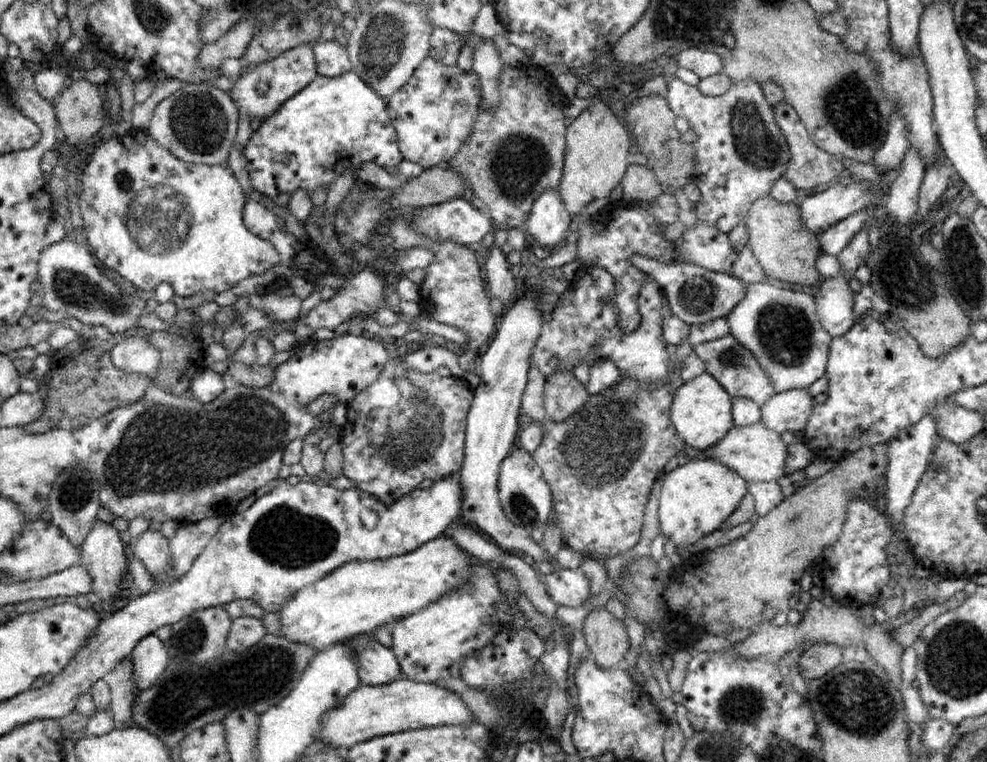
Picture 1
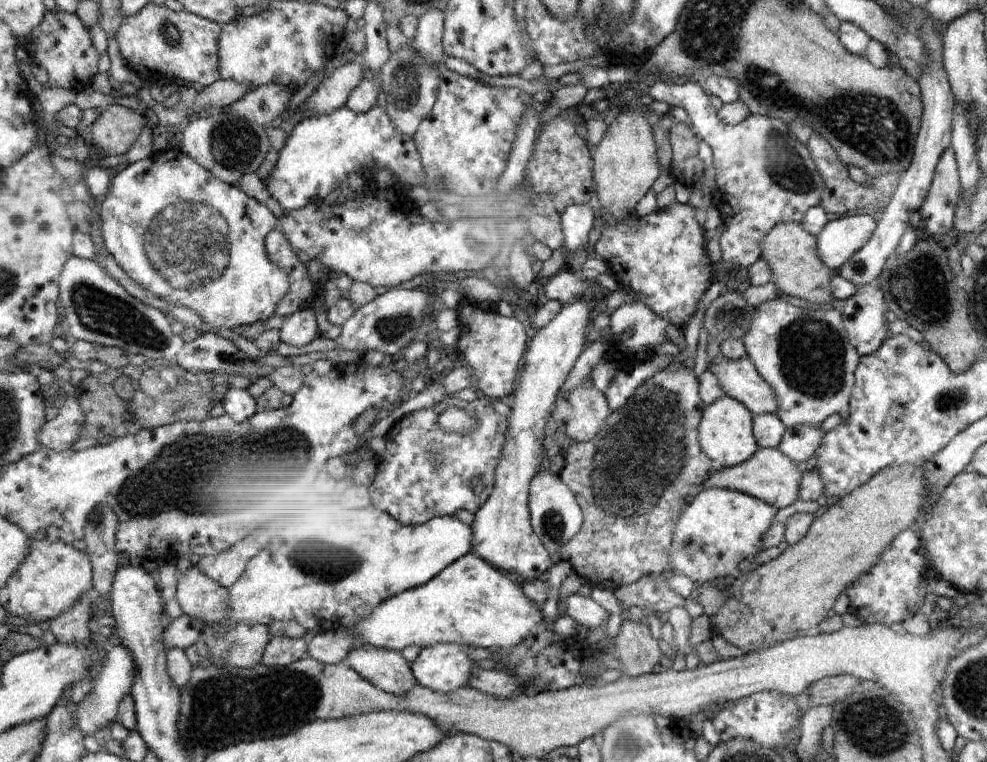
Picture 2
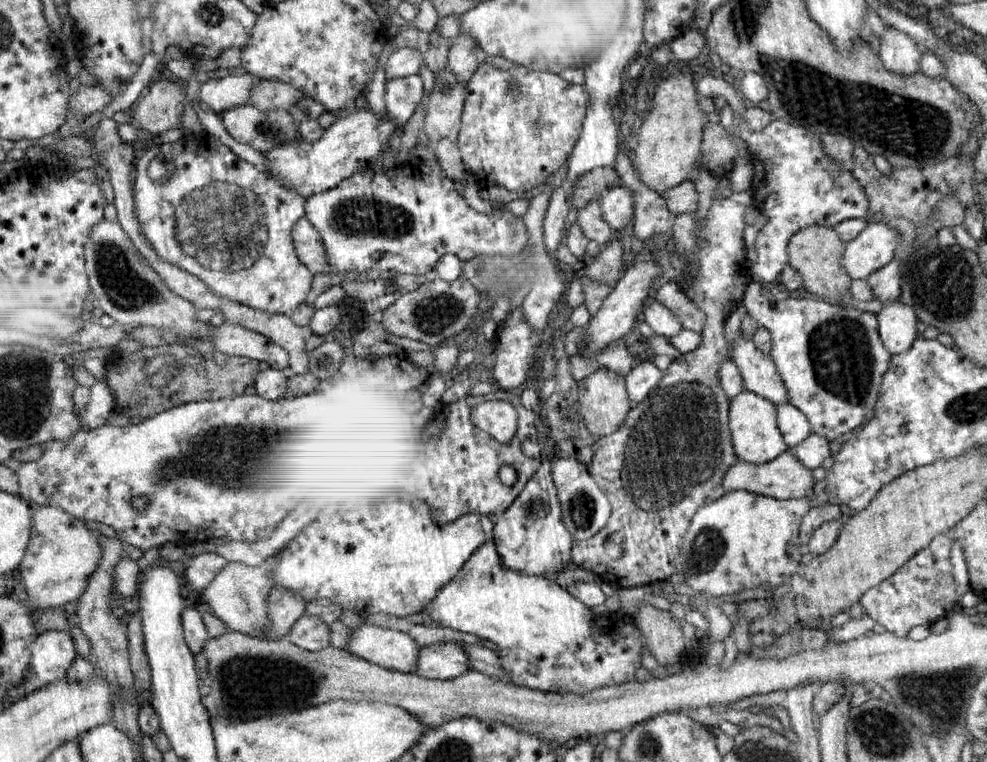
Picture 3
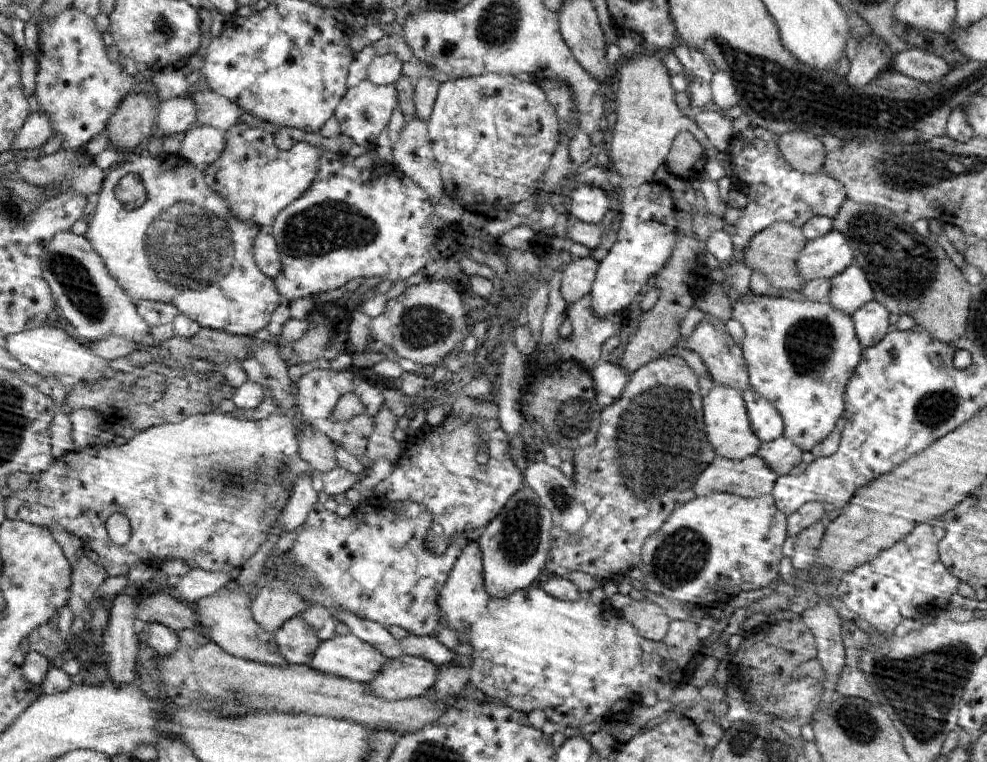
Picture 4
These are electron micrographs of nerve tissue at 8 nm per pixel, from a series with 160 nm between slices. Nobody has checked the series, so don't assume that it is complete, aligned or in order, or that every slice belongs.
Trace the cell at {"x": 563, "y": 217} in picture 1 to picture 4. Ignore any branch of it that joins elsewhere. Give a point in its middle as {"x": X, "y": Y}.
{"x": 589, "y": 204}

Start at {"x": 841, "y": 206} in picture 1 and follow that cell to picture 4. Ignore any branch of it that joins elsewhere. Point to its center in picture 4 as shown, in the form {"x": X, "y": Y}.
{"x": 824, "y": 258}

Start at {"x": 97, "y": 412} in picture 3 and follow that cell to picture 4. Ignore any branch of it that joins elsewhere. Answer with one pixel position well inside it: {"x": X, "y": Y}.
{"x": 87, "y": 424}

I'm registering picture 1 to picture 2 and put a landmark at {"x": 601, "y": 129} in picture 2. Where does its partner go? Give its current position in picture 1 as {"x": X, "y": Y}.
{"x": 575, "y": 105}

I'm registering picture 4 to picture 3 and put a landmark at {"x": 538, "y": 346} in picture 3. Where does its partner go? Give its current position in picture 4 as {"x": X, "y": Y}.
{"x": 510, "y": 353}

